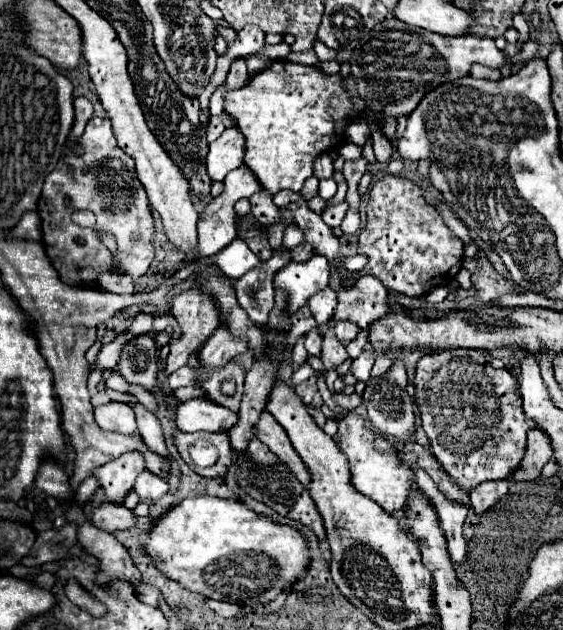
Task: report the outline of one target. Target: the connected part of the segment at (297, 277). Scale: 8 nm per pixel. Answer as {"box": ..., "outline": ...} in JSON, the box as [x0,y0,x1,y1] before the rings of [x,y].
{"box":[275,255,329,315],"outline":[[[315,255],[307,263],[291,261],[277,271],[275,285],[287,291],[287,315],[293,315],[313,293],[329,285],[329,261],[323,255]]]}

